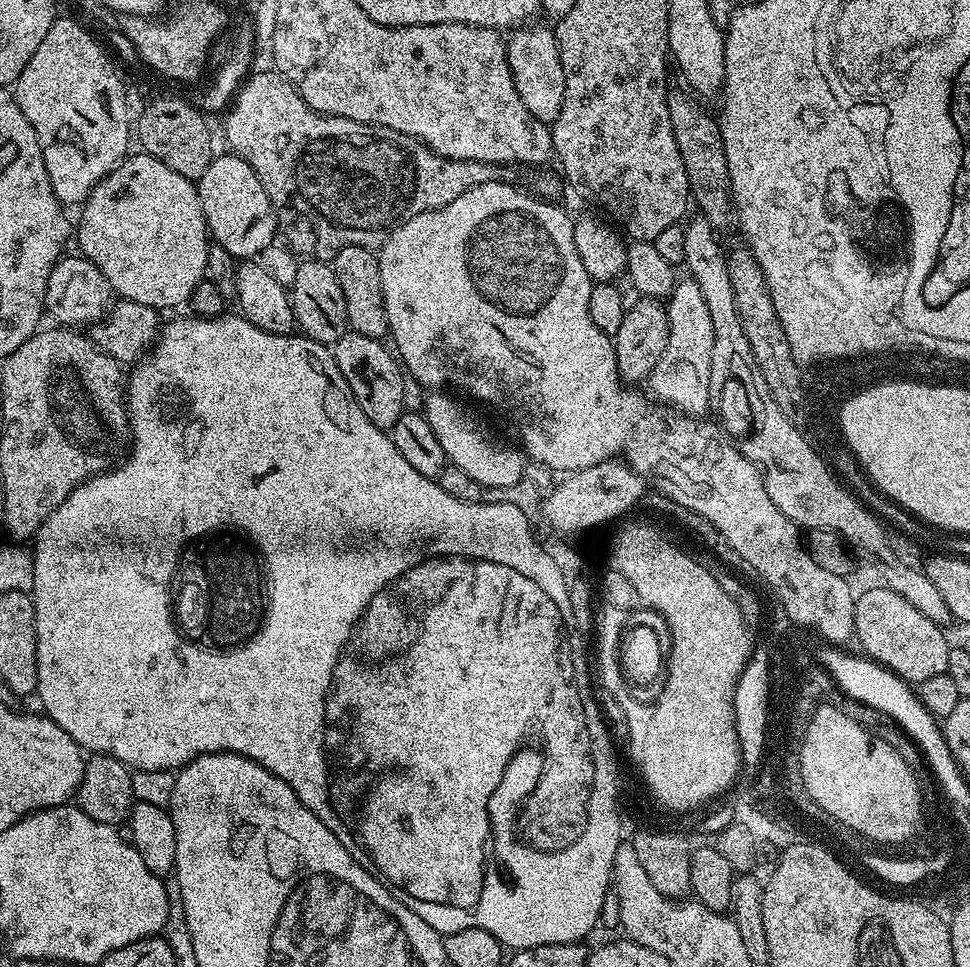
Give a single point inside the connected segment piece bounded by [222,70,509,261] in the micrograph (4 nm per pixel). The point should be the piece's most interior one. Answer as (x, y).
(332, 182)

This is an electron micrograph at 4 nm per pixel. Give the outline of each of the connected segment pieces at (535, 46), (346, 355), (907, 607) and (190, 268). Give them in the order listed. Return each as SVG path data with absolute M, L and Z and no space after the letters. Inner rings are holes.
M536 23L517 27L511 33L512 40L510 36L507 41L508 61L518 98L522 98L526 110L539 121L551 124L561 112L562 98L566 94L566 74L562 74L562 58L555 31L551 27L543 28Z
M349 330L331 345L330 351L338 370L342 370L342 378L346 378L358 406L362 406L362 414L366 414L366 418L370 418L374 426L391 430L394 422L398 422L398 418L406 410L404 404L406 376L393 349L384 340L366 338L366 334Z
M881 586L866 590L855 597L854 633L860 639L863 655L914 686L934 674L948 671L950 641L944 637L945 629L906 602L901 594Z
M147 154L129 155L89 194L80 212L80 225L75 225L74 240L80 243L79 255L89 260L106 278L113 293L120 300L142 302L157 310L187 305L194 294L194 286L205 279L206 254L210 243L208 223L196 185L178 170L170 170L166 162Z

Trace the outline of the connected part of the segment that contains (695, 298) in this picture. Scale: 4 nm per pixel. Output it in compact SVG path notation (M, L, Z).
M684 278L672 289L672 295L667 297L668 321L670 322L670 338L666 338L666 350L662 358L658 358L658 366L648 376L647 387L652 387L651 395L661 405L671 406L689 416L697 418L705 415L708 403L714 400L710 390L710 354L714 350L714 325L710 322L710 310L706 310L706 298L702 298L702 290L690 278Z

